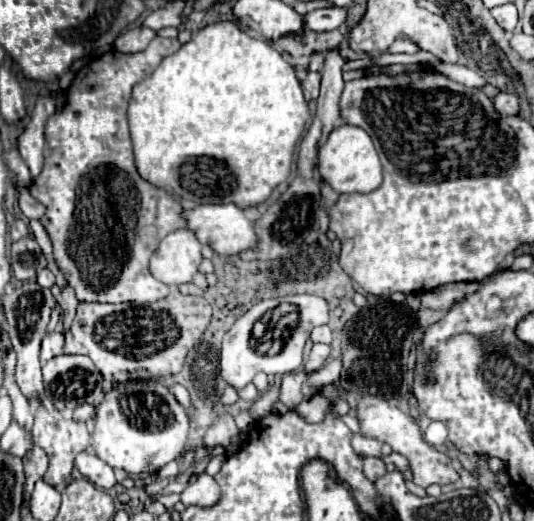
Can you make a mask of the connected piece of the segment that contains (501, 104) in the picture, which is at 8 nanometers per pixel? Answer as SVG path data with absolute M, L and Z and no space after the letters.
M498 94L494 98L494 106L500 114L506 114L506 116L516 116L518 114L518 98L514 94Z

